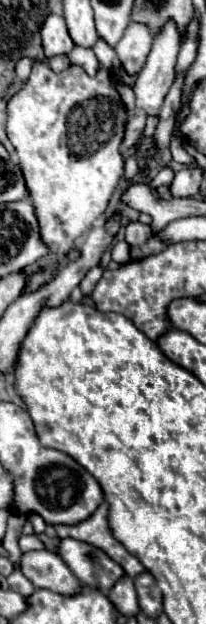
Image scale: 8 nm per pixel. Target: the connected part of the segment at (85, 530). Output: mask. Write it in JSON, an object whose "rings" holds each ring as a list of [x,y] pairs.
{"rings":[[[105,501],[99,505],[99,509],[87,521],[79,523],[79,525],[57,525],[55,531],[61,539],[71,537],[71,539],[89,543],[89,545],[105,551],[113,561],[121,563],[121,567],[127,571],[127,575],[131,579],[145,573],[145,567],[141,565],[141,561],[137,557],[133,557],[125,549],[125,545],[113,537],[111,527],[109,527],[109,505]]]}

